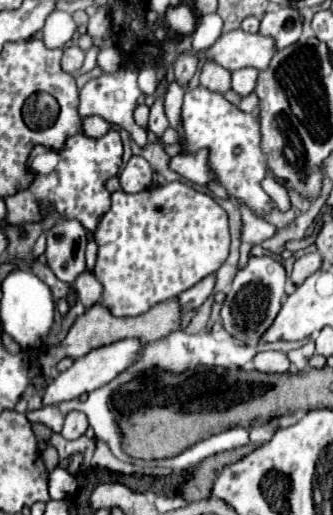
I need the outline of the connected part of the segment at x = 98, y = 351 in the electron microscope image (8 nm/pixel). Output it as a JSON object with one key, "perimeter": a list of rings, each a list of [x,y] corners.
{"perimeter":[[[119,340],[115,344],[109,344],[109,346],[101,346],[101,348],[95,348],[91,350],[89,354],[77,358],[73,362],[71,368],[67,368],[65,372],[61,372],[55,380],[51,380],[43,392],[43,404],[61,404],[61,402],[67,402],[67,400],[73,400],[73,398],[79,398],[81,394],[85,392],[93,392],[97,388],[101,388],[103,384],[111,382],[119,372],[123,372],[127,366],[131,366],[137,358],[137,352],[139,352],[141,344],[139,340]]]}

